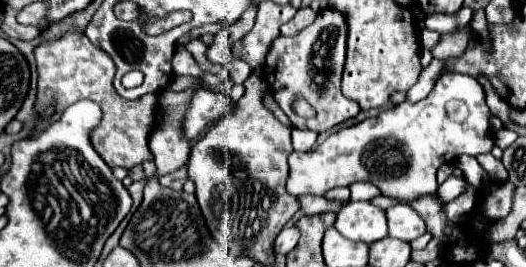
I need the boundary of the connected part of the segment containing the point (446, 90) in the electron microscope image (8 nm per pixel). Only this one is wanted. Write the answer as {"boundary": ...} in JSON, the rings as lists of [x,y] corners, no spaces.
{"boundary":[[[443,74],[431,94],[415,104],[403,102],[389,110],[379,112],[375,118],[367,118],[355,126],[341,128],[339,132],[331,134],[317,150],[309,152],[291,152],[289,156],[289,180],[287,192],[293,196],[315,194],[323,196],[327,190],[337,186],[349,186],[353,182],[371,182],[375,184],[383,196],[395,198],[401,204],[409,204],[419,196],[435,194],[437,192],[437,168],[445,162],[455,162],[461,154],[483,154],[491,152],[493,148],[493,132],[489,126],[489,108],[485,104],[483,86],[465,74]]]}

